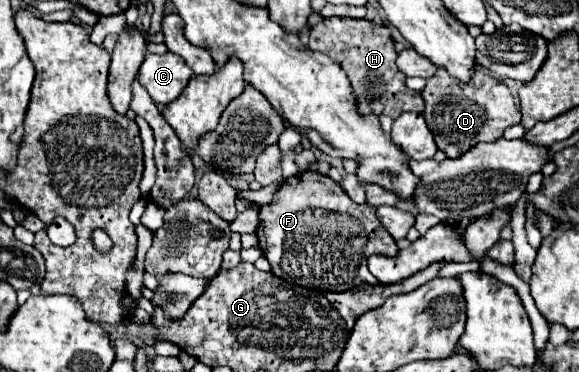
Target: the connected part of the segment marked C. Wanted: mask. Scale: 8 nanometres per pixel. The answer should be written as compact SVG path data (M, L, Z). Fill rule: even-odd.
M147 54L137 78L155 104L169 104L193 78L193 70L177 54Z

